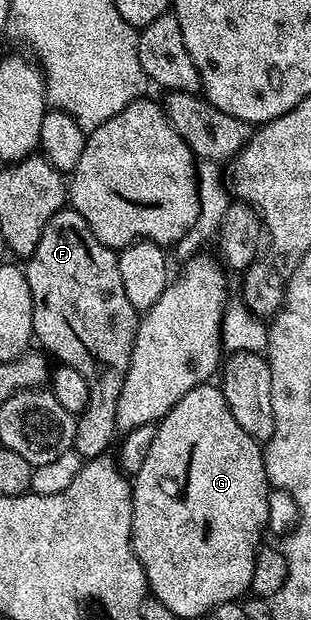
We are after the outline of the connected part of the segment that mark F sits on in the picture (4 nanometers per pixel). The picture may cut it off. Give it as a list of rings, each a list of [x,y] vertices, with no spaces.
[[[63,208],[56,212],[56,216],[52,216],[52,220],[48,220],[48,228],[44,228],[44,236],[40,236],[40,244],[36,244],[36,252],[25,263],[24,269],[28,288],[32,292],[32,324],[36,342],[43,346],[39,347],[47,355],[55,354],[59,363],[76,368],[76,372],[88,380],[88,408],[77,415],[72,448],[83,460],[103,457],[109,451],[106,449],[115,445],[114,434],[119,431],[116,400],[120,400],[120,388],[124,388],[124,376],[128,376],[132,344],[136,340],[140,317],[140,312],[128,304],[128,296],[124,296],[118,254],[96,240],[84,216],[80,216],[73,208]]]

